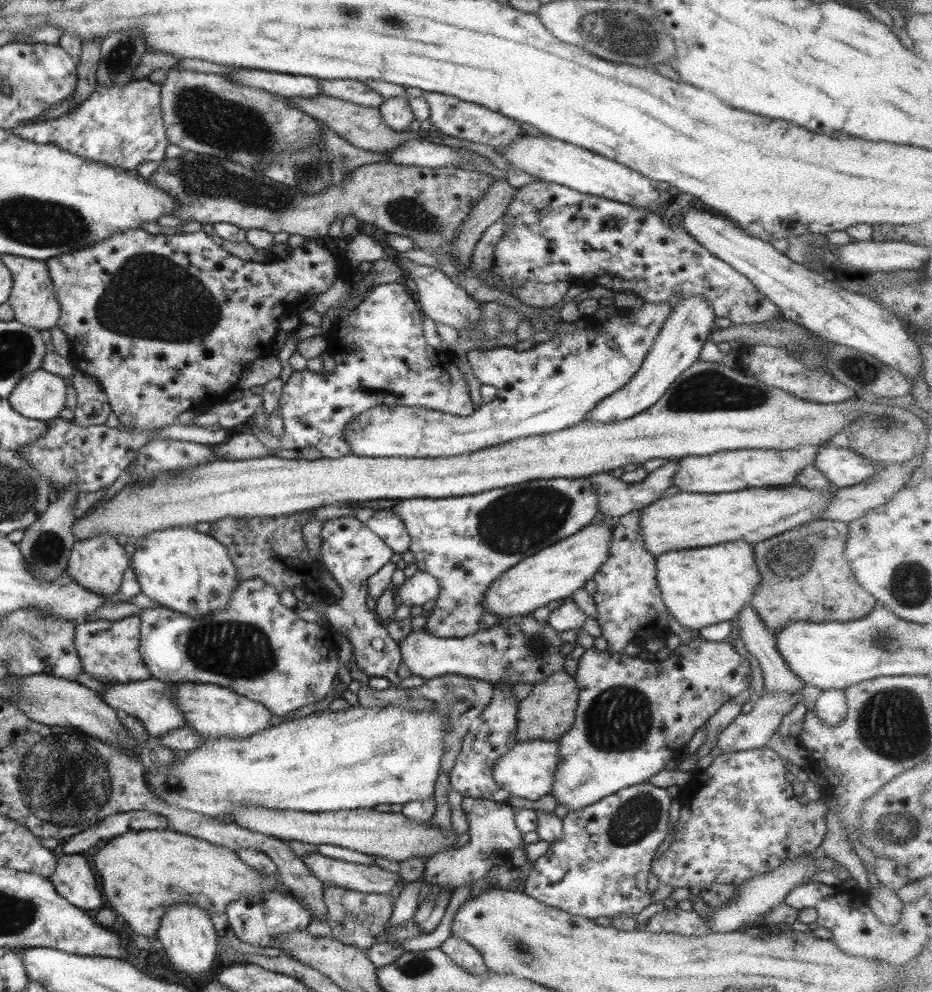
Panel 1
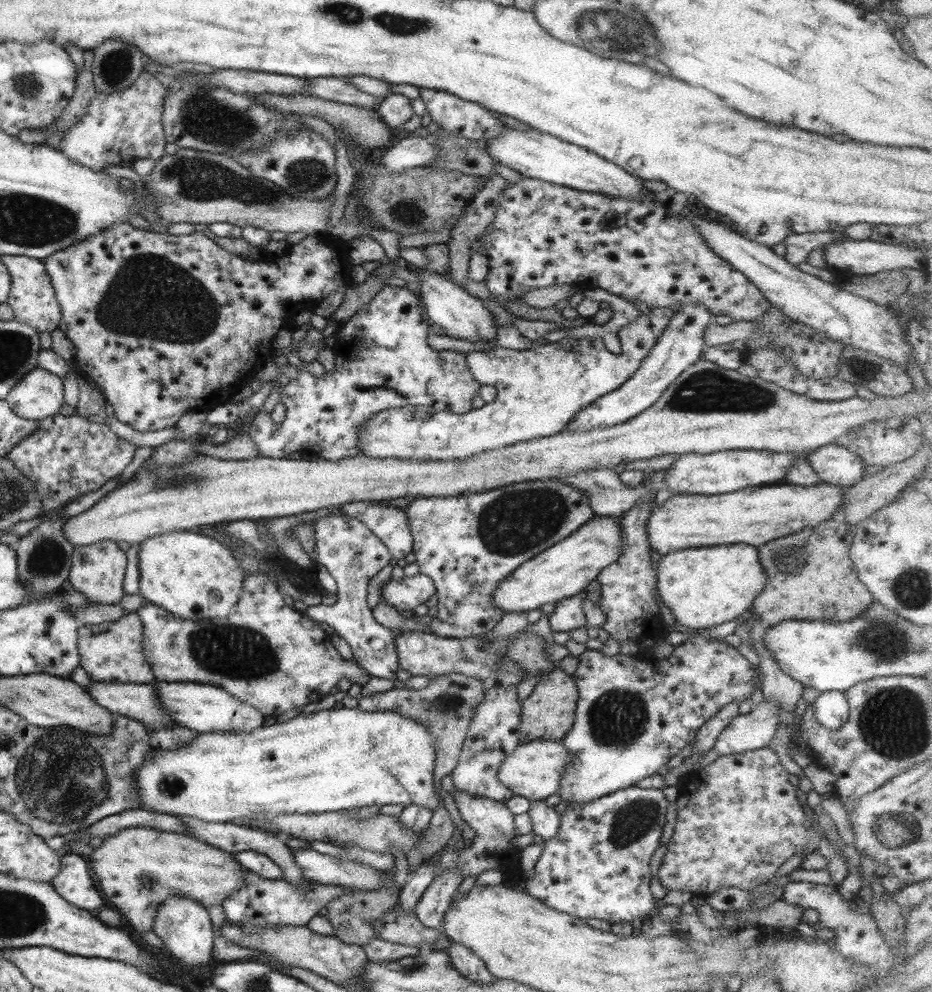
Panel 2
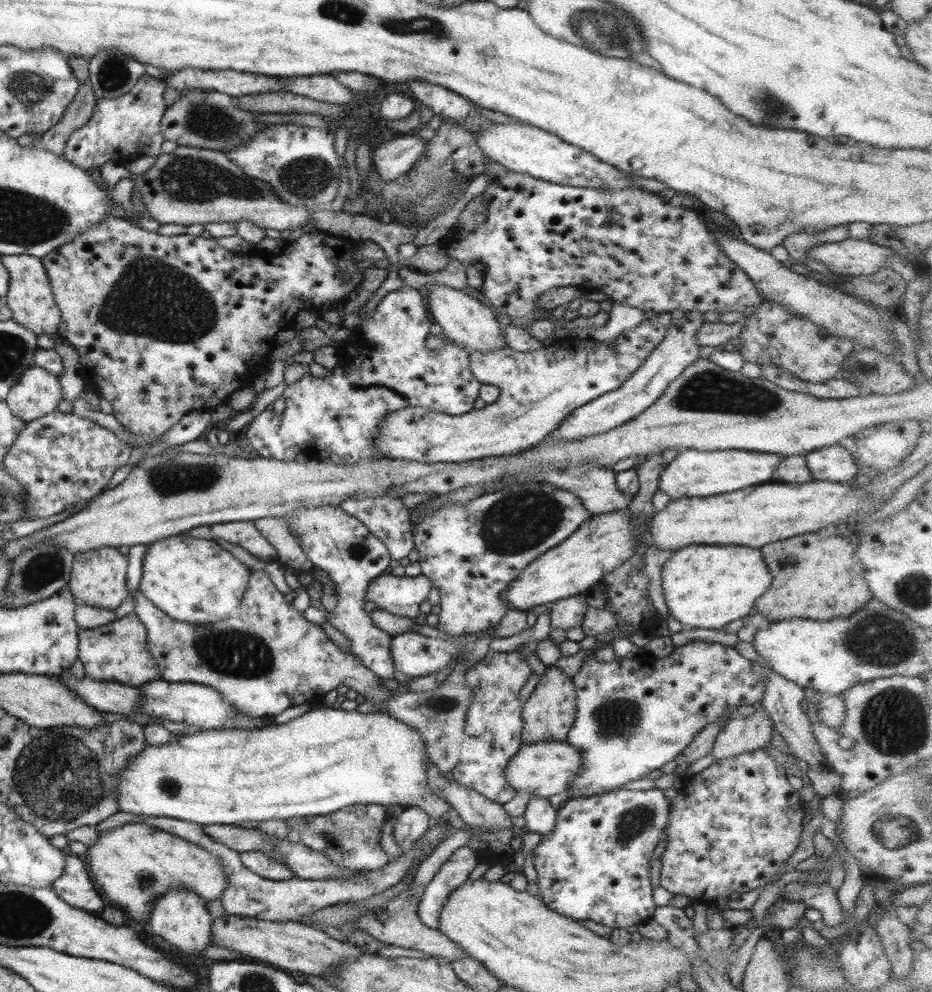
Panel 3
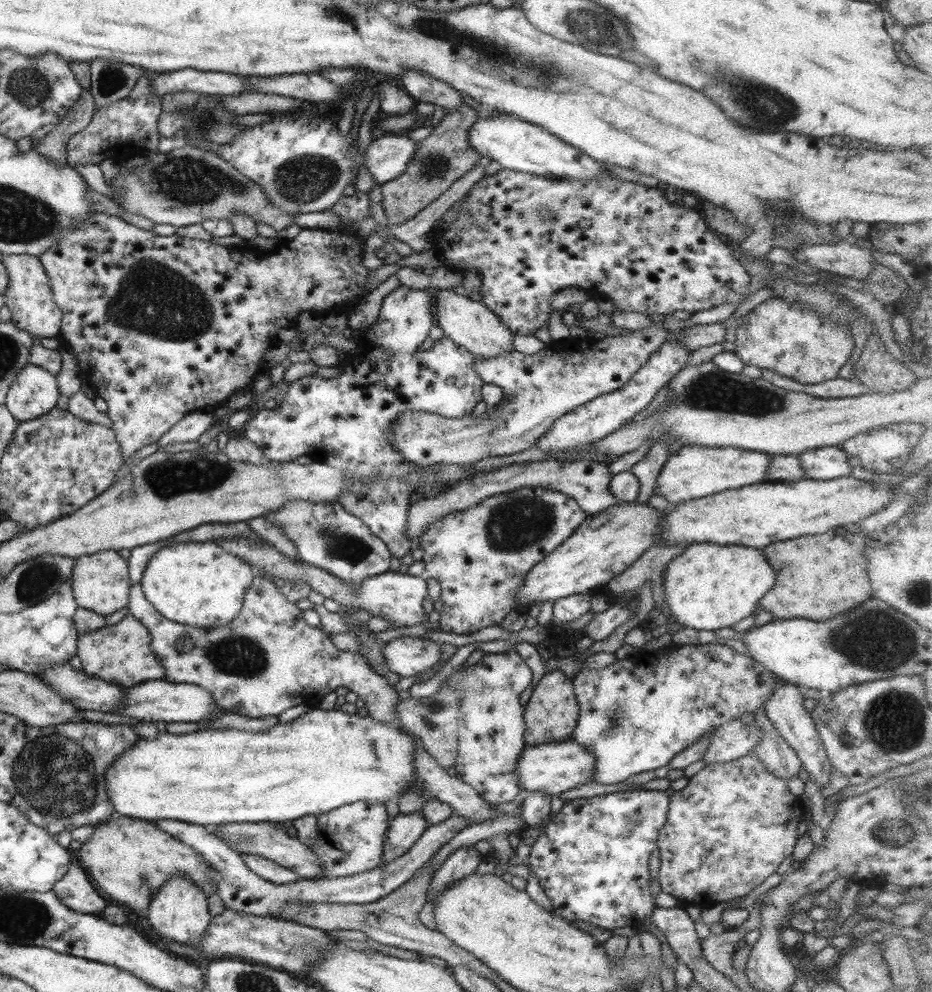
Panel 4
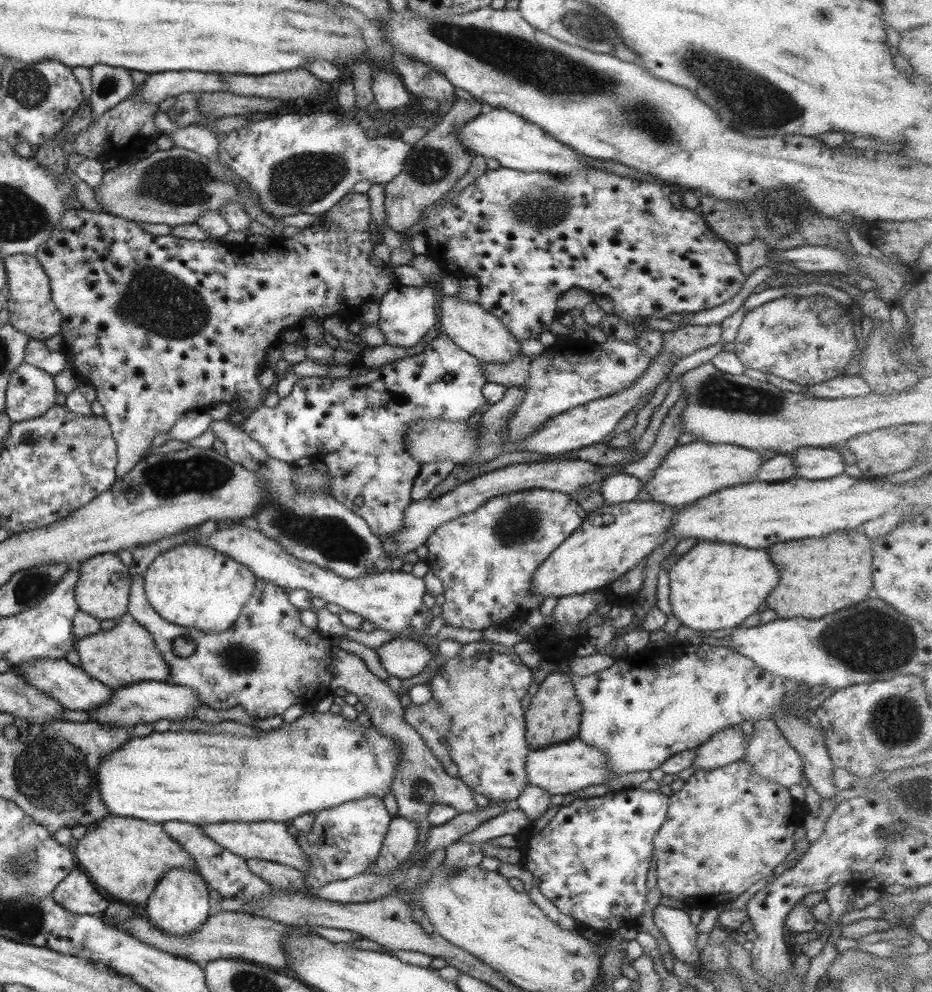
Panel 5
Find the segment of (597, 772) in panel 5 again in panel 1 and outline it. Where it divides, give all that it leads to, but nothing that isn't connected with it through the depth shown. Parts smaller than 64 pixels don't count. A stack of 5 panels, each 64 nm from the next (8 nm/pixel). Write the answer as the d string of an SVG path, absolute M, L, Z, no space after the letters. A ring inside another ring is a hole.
M541 740L516 743L495 763L492 772L493 780L513 796L539 800L541 796L551 792L557 763L560 759L557 748L557 742Z

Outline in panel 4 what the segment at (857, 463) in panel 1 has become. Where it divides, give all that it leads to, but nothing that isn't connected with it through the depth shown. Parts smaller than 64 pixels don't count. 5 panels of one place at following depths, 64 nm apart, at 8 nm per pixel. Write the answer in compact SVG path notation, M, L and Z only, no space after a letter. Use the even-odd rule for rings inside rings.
M840 446L804 450L798 458L805 479L835 480L850 476L851 466Z

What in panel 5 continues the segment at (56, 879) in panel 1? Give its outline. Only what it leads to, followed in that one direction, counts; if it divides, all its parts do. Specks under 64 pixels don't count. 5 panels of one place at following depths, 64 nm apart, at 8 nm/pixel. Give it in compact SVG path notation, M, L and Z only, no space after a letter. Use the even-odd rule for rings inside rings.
M78 867L57 884L50 897L55 904L75 915L102 915L109 904Z

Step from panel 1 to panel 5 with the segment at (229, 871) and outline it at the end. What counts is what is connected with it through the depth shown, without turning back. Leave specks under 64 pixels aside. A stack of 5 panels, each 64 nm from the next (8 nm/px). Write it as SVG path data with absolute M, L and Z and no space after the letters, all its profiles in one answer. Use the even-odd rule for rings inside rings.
M107 815L85 826L85 833L77 839L77 845L72 849L77 867L87 872L97 886L101 886L107 894L111 894L119 902L143 907L149 893L164 872L175 867L196 870L190 856L165 834L162 823L148 823L137 819Z

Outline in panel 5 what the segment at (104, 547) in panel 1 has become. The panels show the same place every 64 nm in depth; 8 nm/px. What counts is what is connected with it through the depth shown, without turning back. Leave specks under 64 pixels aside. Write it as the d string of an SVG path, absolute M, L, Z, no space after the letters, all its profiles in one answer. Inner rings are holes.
M103 553L81 560L78 564L79 580L75 583L75 603L78 611L102 620L118 620L126 613L128 606L129 587L132 577L127 574L127 566L119 561L115 553Z

